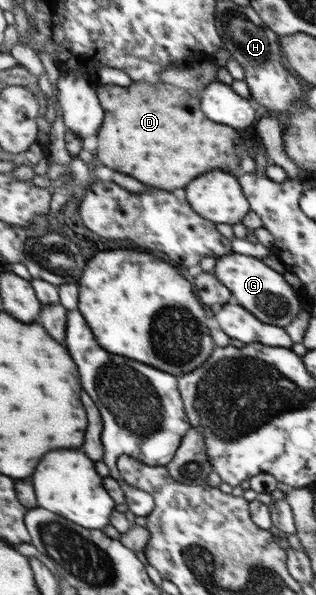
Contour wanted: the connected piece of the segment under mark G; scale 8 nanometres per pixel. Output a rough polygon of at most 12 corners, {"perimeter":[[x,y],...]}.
{"perimeter":[[230,252],[212,273],[262,323],[284,328],[300,305],[282,274]]}

